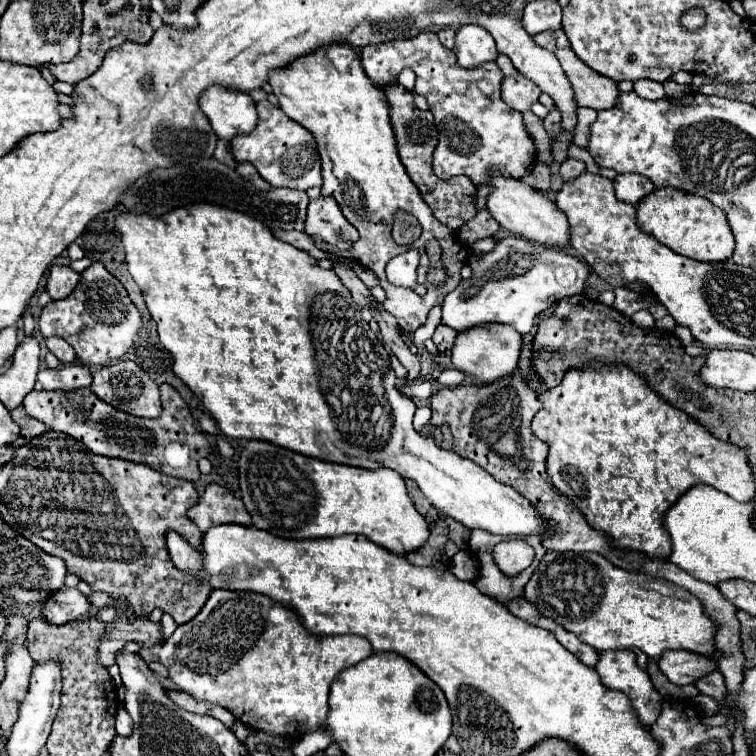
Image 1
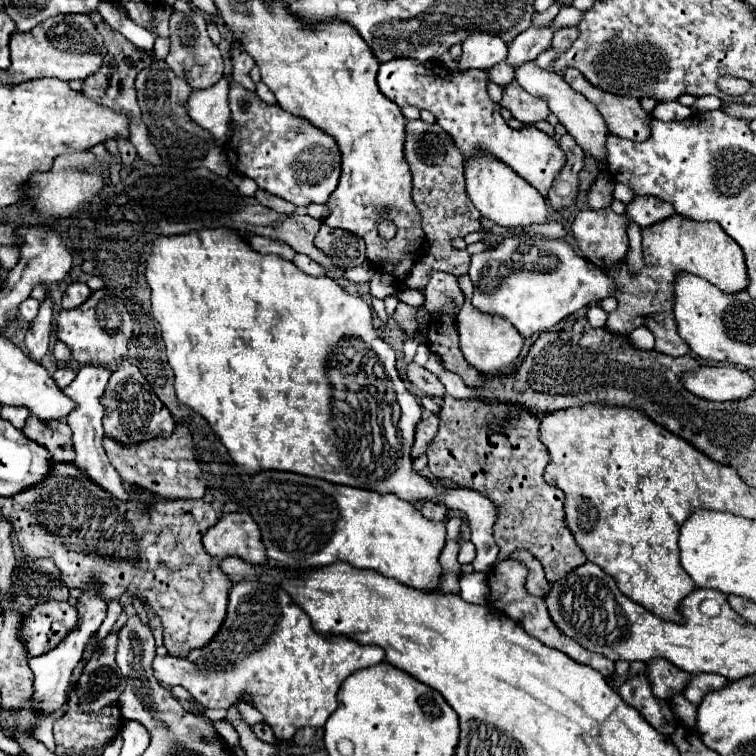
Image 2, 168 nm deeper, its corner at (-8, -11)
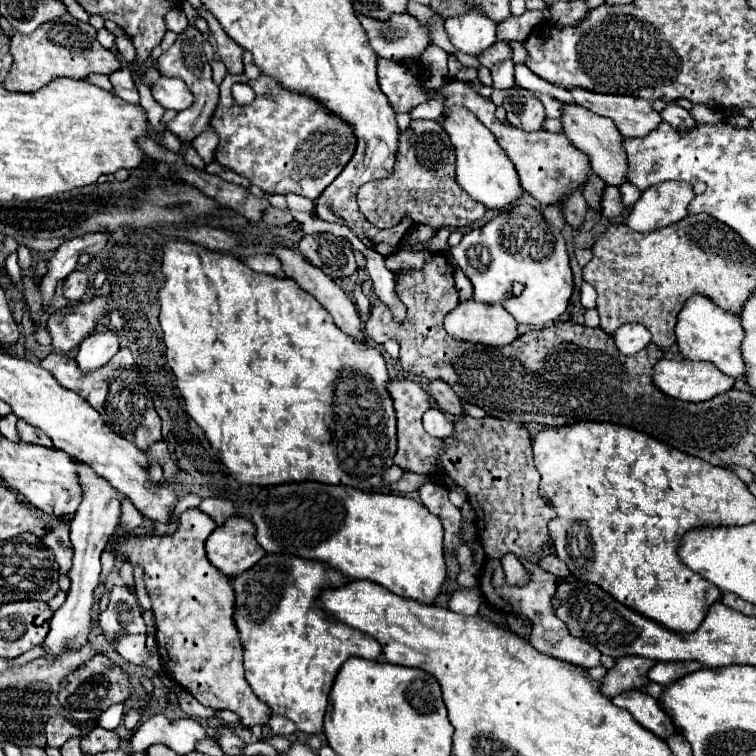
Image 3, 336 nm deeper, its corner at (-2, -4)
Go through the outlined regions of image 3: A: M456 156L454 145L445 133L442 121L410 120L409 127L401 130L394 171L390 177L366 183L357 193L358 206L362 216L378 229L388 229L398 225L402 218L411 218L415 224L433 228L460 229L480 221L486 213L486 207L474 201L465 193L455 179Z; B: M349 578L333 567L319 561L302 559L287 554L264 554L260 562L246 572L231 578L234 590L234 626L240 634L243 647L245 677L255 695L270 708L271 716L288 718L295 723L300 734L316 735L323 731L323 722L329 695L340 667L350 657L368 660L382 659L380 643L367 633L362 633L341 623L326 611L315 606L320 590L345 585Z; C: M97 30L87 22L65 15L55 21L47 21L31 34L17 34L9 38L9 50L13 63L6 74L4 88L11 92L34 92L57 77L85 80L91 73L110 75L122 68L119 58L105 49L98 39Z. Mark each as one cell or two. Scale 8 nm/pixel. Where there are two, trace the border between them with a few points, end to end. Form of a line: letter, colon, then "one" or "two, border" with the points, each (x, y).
A: one
B: one
C: one

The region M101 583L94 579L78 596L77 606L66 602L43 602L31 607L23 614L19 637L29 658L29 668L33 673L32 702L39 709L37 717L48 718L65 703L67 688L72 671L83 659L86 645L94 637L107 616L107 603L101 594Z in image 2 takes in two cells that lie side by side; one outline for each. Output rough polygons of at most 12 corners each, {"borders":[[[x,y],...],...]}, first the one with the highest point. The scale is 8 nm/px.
{"borders":[[[101,583],[78,596],[77,623],[56,648],[29,659],[32,702],[48,718],[107,616]],[[66,602],[23,614],[19,637],[28,658],[56,648],[77,623]]]}

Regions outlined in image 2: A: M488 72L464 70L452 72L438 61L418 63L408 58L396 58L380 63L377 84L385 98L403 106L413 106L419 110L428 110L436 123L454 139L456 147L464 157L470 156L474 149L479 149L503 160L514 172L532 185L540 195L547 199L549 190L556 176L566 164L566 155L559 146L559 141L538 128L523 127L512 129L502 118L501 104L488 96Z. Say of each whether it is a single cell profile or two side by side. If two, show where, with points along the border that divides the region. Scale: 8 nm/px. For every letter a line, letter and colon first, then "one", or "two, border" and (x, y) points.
A: one

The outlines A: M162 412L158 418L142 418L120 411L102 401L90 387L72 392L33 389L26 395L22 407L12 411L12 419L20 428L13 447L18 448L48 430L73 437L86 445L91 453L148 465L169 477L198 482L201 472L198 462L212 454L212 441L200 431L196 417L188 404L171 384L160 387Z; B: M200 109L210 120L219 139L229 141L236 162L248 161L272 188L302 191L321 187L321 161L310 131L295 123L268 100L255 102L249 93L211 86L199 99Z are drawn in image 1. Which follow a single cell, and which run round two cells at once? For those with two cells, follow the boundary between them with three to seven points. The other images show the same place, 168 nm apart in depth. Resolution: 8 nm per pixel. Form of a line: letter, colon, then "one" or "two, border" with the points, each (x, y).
A: two, border (24, 409), (28, 415), (40, 420), (49, 429)
B: two, border (256, 102), (257, 122), (255, 126), (249, 132), (237, 135), (229, 141)

